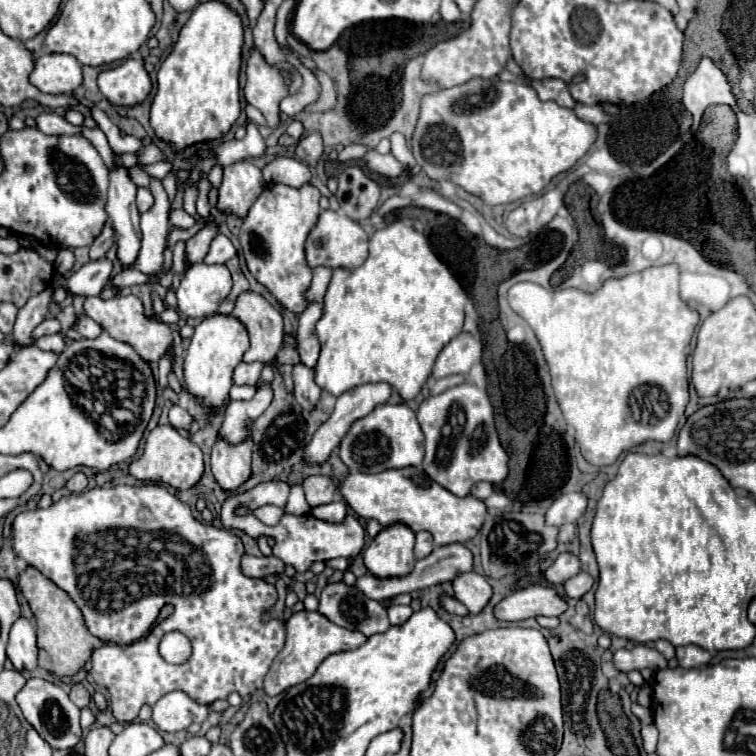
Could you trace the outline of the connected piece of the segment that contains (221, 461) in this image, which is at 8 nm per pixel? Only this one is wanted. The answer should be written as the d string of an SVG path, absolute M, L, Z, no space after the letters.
M217 439L211 451L211 473L223 491L233 493L251 477L251 449L251 439L237 447L229 447L225 441Z

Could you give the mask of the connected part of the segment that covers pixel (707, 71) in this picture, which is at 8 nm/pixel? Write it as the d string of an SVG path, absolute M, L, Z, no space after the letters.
M701 59L683 85L683 107L693 117L693 130L699 128L696 125L700 124L705 108L713 103L726 104L734 112L741 111L725 73L711 59Z

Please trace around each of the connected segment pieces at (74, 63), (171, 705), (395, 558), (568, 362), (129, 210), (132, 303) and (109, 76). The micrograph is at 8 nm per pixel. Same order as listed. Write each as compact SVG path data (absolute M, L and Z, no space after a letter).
M43 53L35 59L35 69L29 79L43 93L71 95L83 81L81 63L73 55Z
M171 691L163 695L153 707L153 723L161 731L181 731L191 723L203 723L209 715L209 707L193 701L185 691Z
M397 523L383 529L371 545L363 553L365 567L371 575L379 579L387 577L405 577L413 571L415 555L413 555L415 533Z
M677 265L651 267L651 269L645 269L641 273L621 277L621 279L609 279L595 293L583 293L579 289L561 289L561 291L549 293L537 283L517 283L509 289L509 305L519 317L523 317L531 325L531 329L535 331L535 335L541 343L541 349L543 349L543 355L545 355L545 361L547 361L549 373L551 373L551 385L553 385L557 403L561 407L563 419L569 427L575 429L575 439L577 439L581 455L585 457L587 463L599 465L599 467L613 465L621 453L637 447L645 441L665 443L675 435L677 423L679 423L679 419L685 411L685 405L689 401L689 381L687 381L687 365L685 365L687 363L687 345L689 345L693 331L699 323L697 311L691 311L679 297L679 269L677 269Z
M117 163L117 169L109 175L109 195L105 211L109 223L115 231L117 259L123 267L133 267L141 249L141 227L139 227L139 209L135 205L137 185L131 181L125 167Z
M115 293L111 299L87 297L83 303L83 309L95 323L101 325L101 329L105 329L113 339L121 343L129 343L137 351L137 355L141 355L147 363L159 361L167 351L173 351L171 329L165 323L147 317L143 311L143 303L135 295Z
M127 57L117 67L105 69L97 75L101 93L115 105L141 103L151 91L151 79L141 59Z

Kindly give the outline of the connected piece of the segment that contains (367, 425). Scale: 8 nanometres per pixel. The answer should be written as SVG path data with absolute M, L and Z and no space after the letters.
M377 405L367 417L355 421L339 445L339 455L351 473L381 473L387 469L417 467L425 455L425 437L415 413L405 405Z

